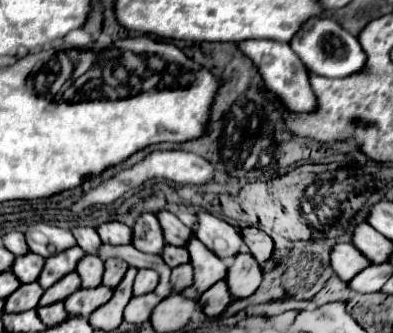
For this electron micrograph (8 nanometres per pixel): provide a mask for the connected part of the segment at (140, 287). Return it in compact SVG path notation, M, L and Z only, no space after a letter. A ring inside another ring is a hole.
M140 268L138 276L134 280L134 294L146 294L152 292L158 284L158 272L152 268Z

